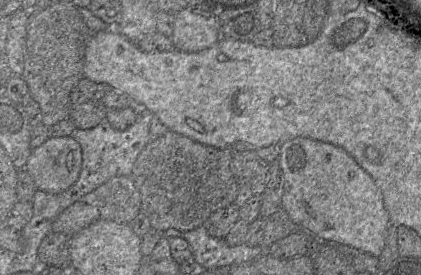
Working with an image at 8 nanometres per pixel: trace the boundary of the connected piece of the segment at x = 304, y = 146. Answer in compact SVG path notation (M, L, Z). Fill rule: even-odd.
M297 137L281 144L280 155L278 159L283 174L283 194L281 206L284 208L289 218L299 230L307 231L309 234L320 241L331 244L347 245L349 247L353 247L360 251L366 252L374 257L378 257L381 254L385 245L388 224L390 222L389 215L383 204L381 190L376 185L371 176L357 164L354 158L352 158L343 148L331 143L322 142L306 137Z

